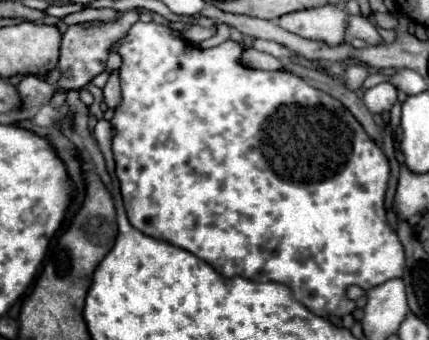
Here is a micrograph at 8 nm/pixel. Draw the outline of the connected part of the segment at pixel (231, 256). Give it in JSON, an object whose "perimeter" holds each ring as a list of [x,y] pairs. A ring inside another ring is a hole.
{"perimeter":[[[135,22],[125,38],[121,38],[117,44],[117,50],[123,58],[121,66],[121,92],[123,100],[115,108],[115,116],[111,120],[115,128],[115,138],[113,138],[113,154],[117,162],[117,178],[121,182],[121,194],[125,202],[125,210],[129,216],[129,222],[141,230],[147,236],[161,236],[161,240],[169,242],[173,240],[173,246],[185,248],[187,252],[193,252],[197,258],[205,260],[211,264],[219,274],[225,278],[241,276],[249,278],[255,282],[279,282],[287,284],[293,292],[293,296],[305,304],[313,314],[317,316],[345,316],[355,312],[357,308],[365,306],[365,296],[357,300],[347,298],[347,288],[349,286],[359,286],[361,290],[371,290],[391,278],[401,278],[401,272],[405,268],[405,252],[403,244],[399,242],[397,234],[389,228],[387,218],[385,218],[385,192],[387,184],[391,178],[391,166],[383,150],[365,134],[361,124],[351,116],[351,112],[337,100],[329,98],[321,90],[309,86],[303,82],[299,76],[277,70],[277,72],[263,72],[263,70],[253,70],[245,68],[239,62],[239,56],[243,52],[241,44],[227,40],[215,48],[209,50],[199,50],[193,44],[177,38],[171,28],[155,24],[155,22]],[[305,110],[305,128],[287,132],[281,126],[275,126],[275,114],[285,112],[283,118],[293,118],[293,112]]]}

